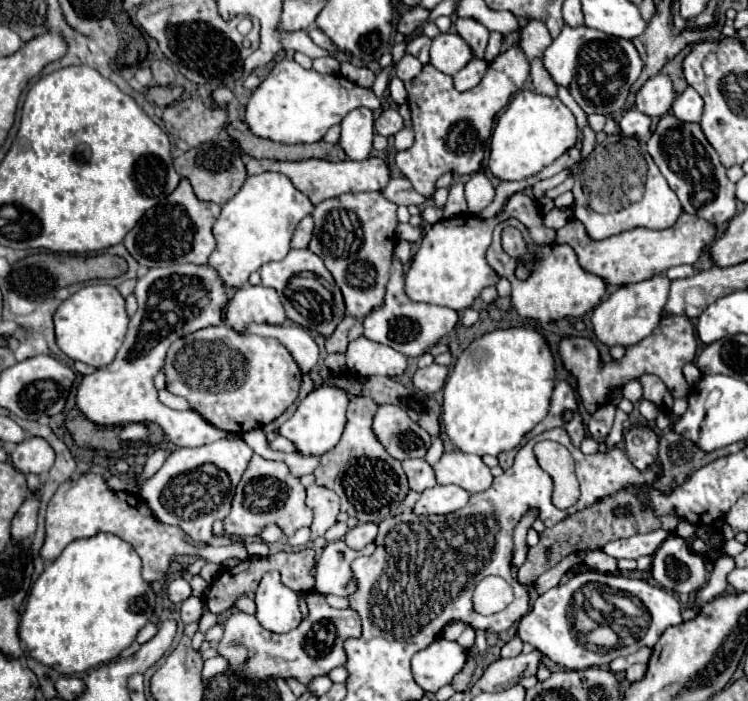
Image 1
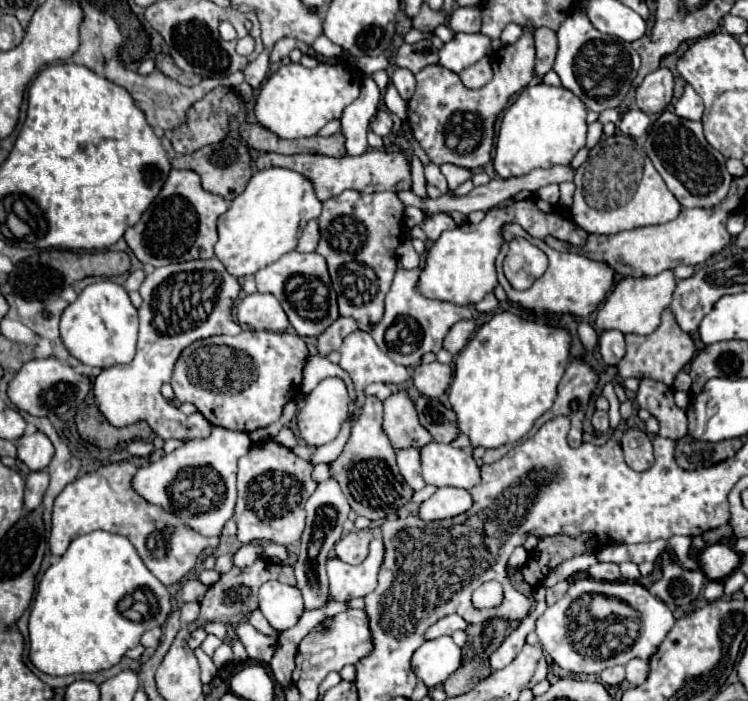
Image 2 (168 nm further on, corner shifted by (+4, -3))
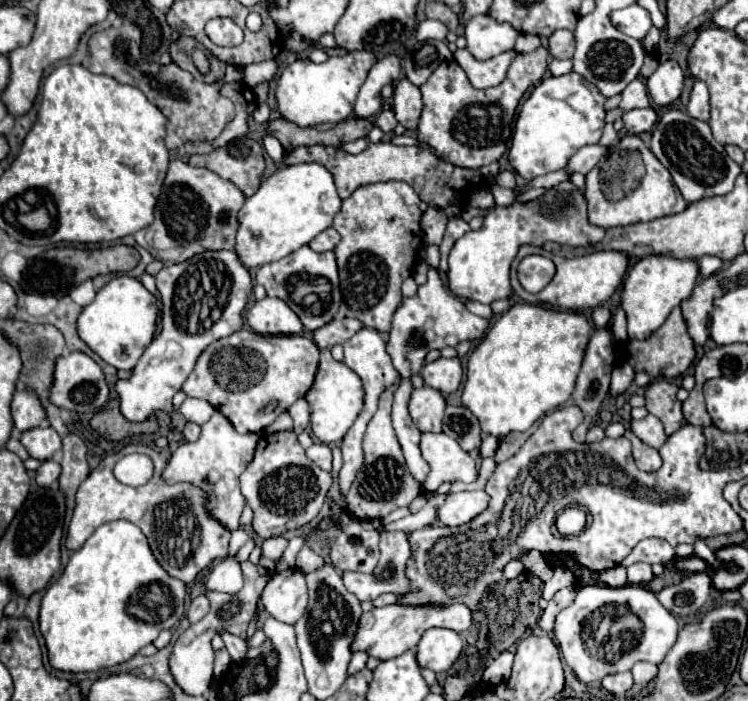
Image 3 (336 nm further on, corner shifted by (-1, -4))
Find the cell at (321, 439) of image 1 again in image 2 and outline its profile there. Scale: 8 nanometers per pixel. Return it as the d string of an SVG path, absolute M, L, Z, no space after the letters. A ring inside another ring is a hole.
M339 378L321 380L297 414L297 432L307 446L323 446L337 438L347 418L347 388Z

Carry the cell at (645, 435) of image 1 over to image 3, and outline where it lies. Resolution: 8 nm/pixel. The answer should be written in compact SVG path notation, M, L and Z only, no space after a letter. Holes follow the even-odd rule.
M626 431L626 437L632 441L632 455L634 455L634 461L636 461L638 469L642 469L642 471L656 471L662 465L660 453L656 449L648 447L632 431Z

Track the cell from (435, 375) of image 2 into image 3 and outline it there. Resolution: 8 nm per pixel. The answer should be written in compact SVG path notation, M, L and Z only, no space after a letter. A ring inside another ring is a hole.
M440 357L434 363L426 363L420 375L424 377L428 387L434 387L442 393L454 393L462 383L464 371L462 371L462 363L458 357L454 359Z

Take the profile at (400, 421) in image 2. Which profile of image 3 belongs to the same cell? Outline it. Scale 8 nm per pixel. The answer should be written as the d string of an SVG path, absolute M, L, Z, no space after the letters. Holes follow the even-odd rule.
M426 385L422 389L414 389L408 403L408 411L418 429L432 433L442 431L444 407L446 407L446 397L440 391Z

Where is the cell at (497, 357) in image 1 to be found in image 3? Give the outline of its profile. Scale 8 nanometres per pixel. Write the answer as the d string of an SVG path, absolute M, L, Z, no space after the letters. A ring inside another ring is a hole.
M530 303L512 305L472 351L462 403L480 419L482 431L498 439L512 431L528 431L546 411L560 407L572 395L590 335L590 321L576 311L556 311Z

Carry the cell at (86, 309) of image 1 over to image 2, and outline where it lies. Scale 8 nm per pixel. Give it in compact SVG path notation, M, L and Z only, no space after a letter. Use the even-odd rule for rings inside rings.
M101 280L83 288L77 300L67 306L59 324L59 332L69 354L87 366L109 368L113 364L127 364L135 356L137 310L123 286Z

